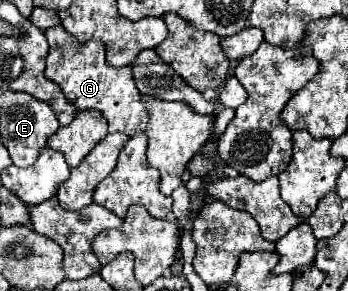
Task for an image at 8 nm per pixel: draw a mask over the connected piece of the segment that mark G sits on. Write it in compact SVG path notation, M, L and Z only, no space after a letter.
M63 26L51 28L51 32L45 32L45 36L49 40L45 76L61 86L63 94L77 110L99 110L109 124L109 132L135 136L149 128L149 112L141 102L141 92L135 86L131 66L115 68L107 64L101 40L95 38L87 44L79 44Z

